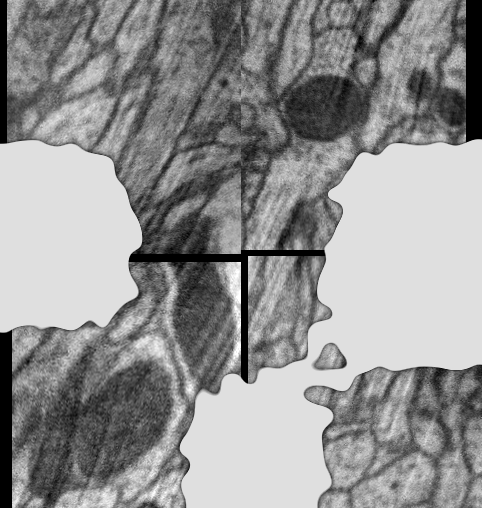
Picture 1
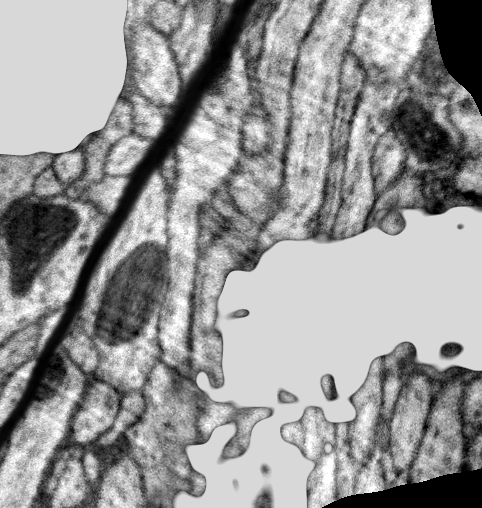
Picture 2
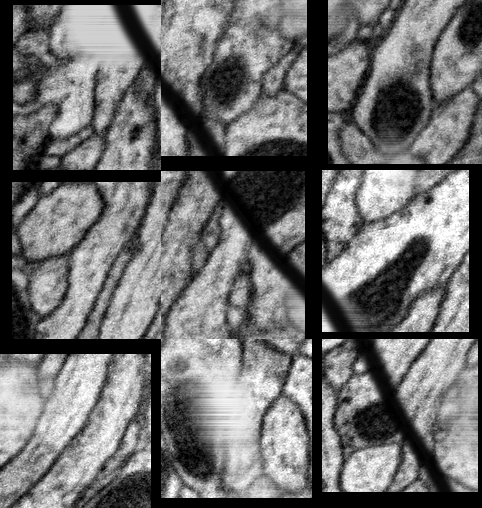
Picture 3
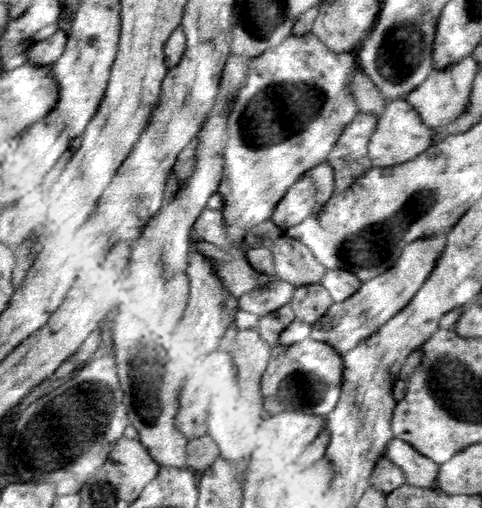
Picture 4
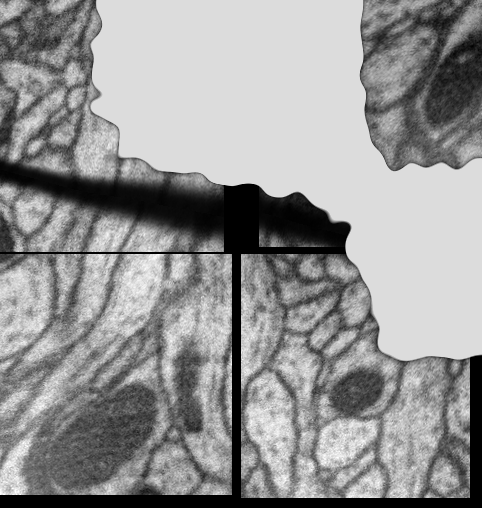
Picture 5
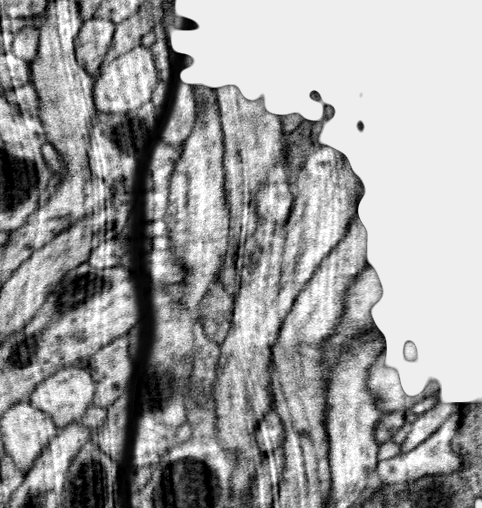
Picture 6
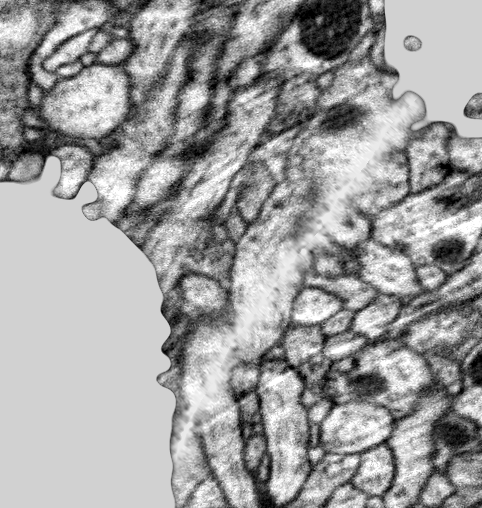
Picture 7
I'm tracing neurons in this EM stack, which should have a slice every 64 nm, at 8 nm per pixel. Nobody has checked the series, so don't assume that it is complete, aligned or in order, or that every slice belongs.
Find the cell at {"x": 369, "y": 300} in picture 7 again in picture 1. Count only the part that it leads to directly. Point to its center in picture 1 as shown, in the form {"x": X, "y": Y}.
{"x": 321, "y": 118}

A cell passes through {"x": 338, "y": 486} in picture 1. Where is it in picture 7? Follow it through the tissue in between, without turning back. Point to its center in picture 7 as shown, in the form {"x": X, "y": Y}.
{"x": 352, "y": 428}

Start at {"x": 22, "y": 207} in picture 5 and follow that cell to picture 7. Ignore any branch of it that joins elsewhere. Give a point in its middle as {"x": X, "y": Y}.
{"x": 68, "y": 164}

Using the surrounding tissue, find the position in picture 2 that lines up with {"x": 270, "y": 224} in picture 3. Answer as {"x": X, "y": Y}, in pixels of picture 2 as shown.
{"x": 115, "y": 274}

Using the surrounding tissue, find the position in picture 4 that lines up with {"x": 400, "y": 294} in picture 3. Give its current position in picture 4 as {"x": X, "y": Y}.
{"x": 395, "y": 243}

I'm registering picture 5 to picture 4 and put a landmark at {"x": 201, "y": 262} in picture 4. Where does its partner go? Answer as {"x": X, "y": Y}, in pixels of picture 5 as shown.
{"x": 250, "y": 267}

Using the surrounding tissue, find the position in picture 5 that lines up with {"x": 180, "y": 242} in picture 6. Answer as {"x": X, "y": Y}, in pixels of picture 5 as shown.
{"x": 275, "y": 266}

